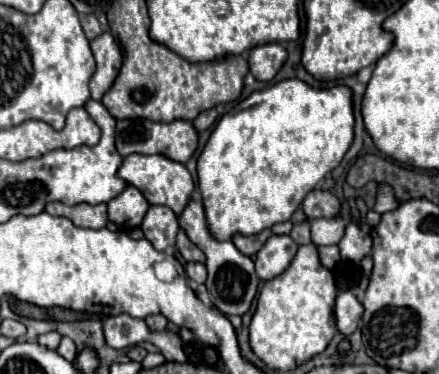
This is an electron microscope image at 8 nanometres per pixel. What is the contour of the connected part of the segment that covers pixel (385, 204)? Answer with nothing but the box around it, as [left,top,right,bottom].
[375,184,399,212]

